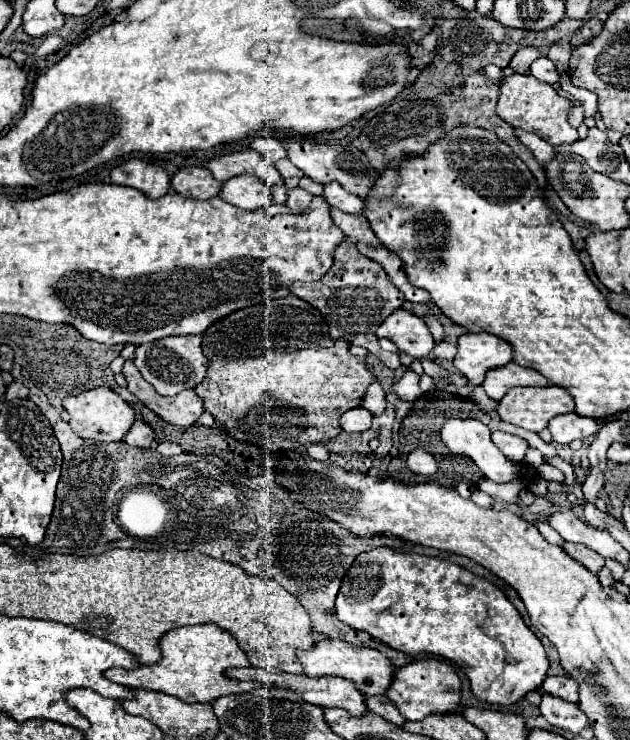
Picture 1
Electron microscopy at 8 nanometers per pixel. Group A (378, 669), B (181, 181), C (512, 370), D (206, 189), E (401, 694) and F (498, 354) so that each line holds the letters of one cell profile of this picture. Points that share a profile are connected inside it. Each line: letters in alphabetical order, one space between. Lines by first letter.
A
B D
C
E
F

